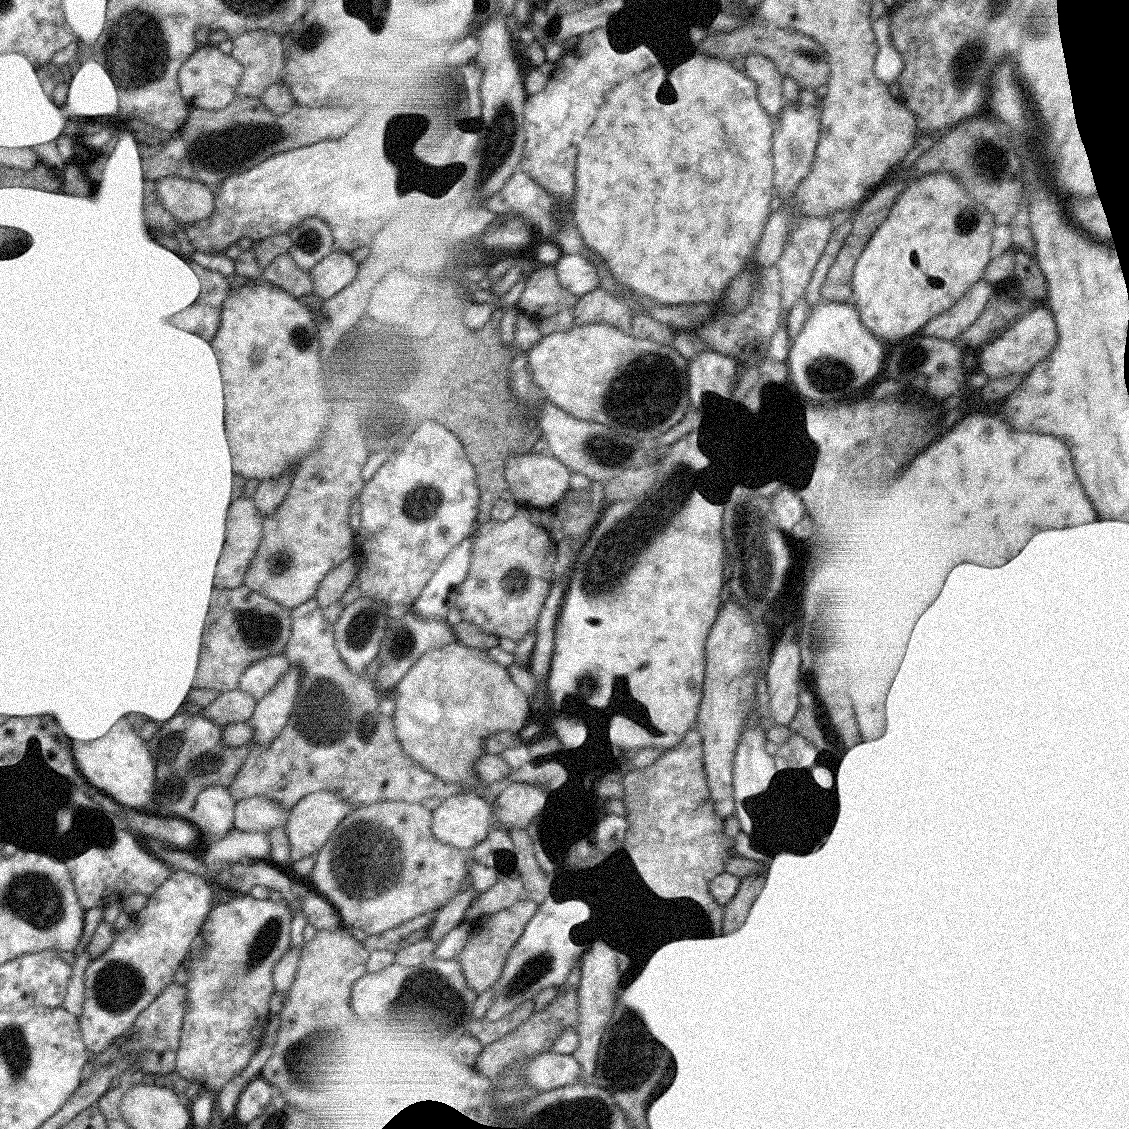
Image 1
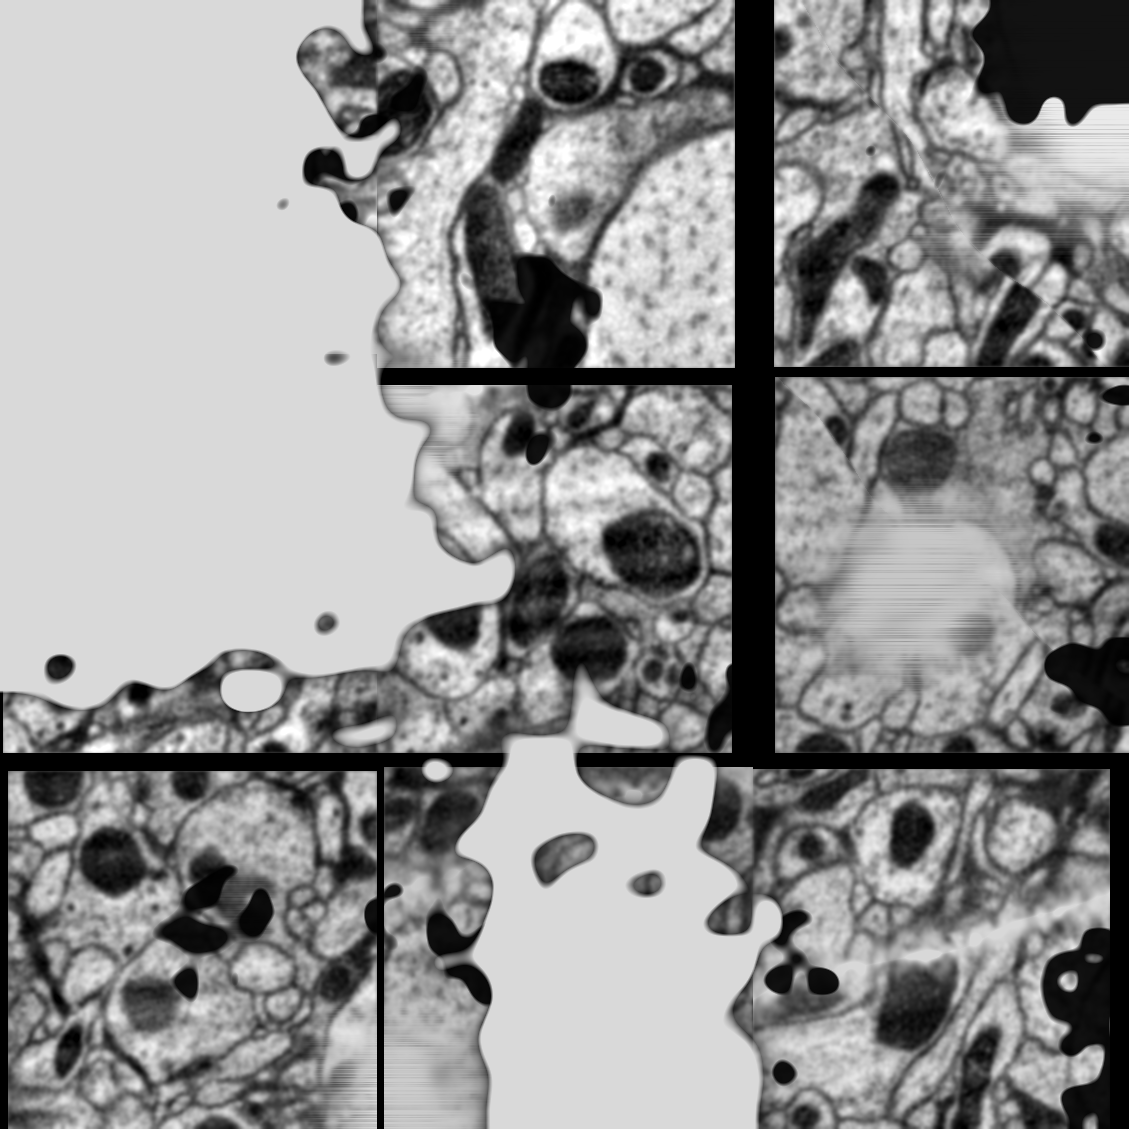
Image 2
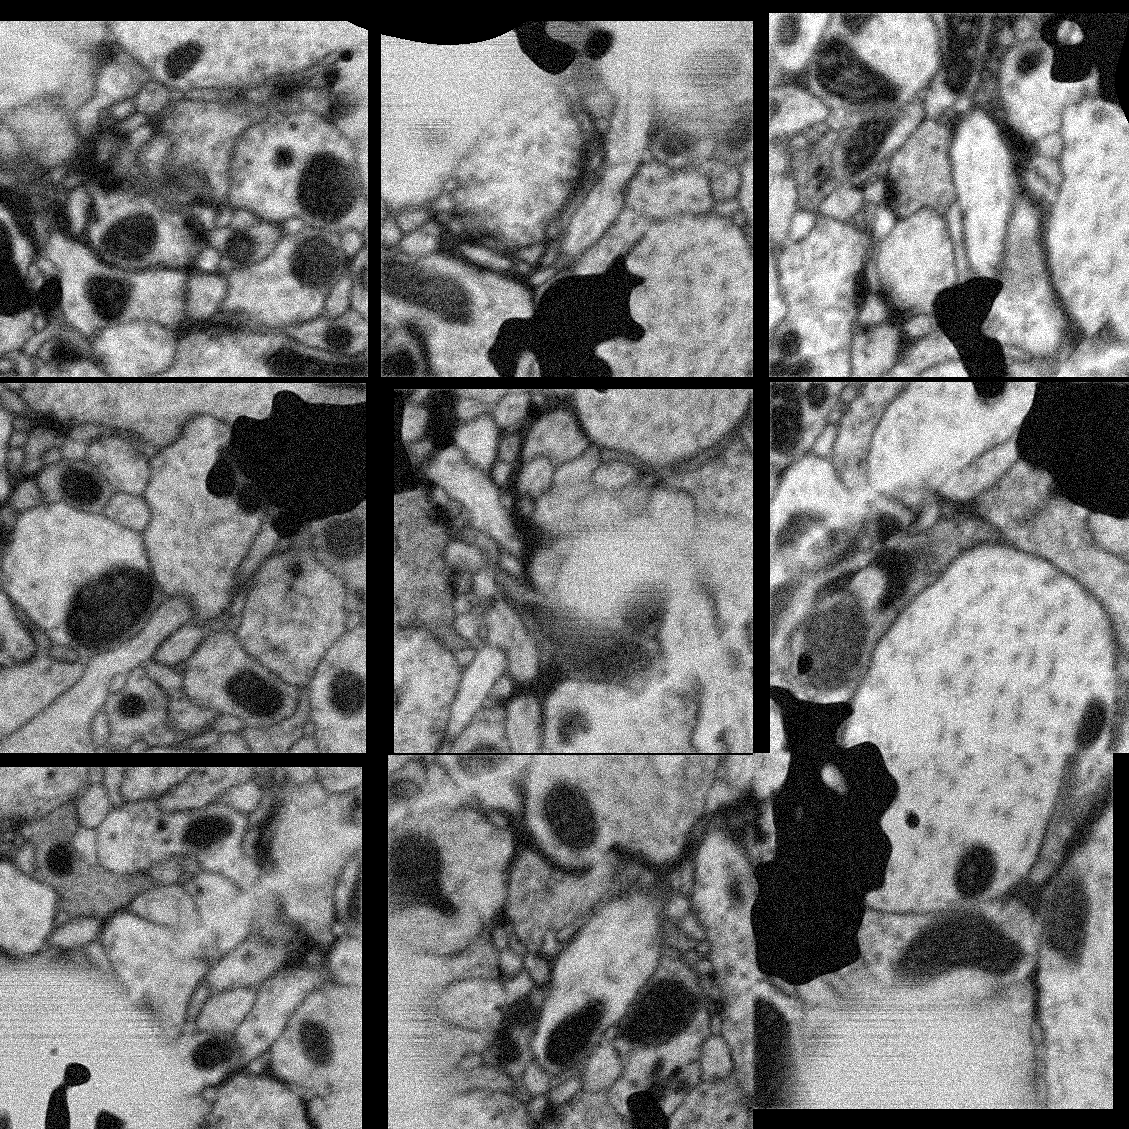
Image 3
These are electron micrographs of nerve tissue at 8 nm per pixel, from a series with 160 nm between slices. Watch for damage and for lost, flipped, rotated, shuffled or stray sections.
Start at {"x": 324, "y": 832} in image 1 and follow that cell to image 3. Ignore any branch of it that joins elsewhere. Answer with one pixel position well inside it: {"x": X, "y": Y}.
{"x": 223, "y": 1013}

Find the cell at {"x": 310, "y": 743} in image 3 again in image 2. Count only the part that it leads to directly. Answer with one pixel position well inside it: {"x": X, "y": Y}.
{"x": 898, "y": 716}

